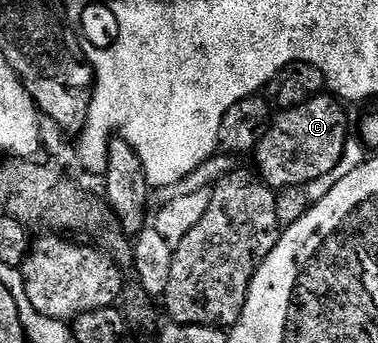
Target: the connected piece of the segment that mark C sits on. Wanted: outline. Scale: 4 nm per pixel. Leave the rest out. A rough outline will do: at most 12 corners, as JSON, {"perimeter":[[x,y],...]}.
{"perimeter":[[317,95],[277,112],[254,150],[271,189],[337,166],[345,106]]}

